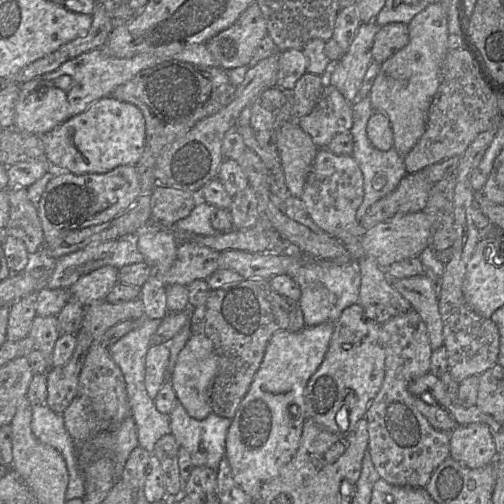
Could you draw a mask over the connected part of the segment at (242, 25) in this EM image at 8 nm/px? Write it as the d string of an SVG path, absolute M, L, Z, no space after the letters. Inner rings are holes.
M254 2L232 26L216 34L205 45L218 67L230 70L250 66L256 48L266 35L266 20Z

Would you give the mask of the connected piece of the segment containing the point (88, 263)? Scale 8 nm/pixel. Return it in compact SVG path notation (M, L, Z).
M134 238L92 244L56 259L51 265L46 288L68 289L81 276L103 266L113 266L119 270L123 266L144 261L145 257L138 251Z

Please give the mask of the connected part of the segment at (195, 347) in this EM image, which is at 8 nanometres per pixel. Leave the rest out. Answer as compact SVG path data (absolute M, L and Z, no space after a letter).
M195 334L190 337L178 355L174 370L170 376L170 384L180 402L190 417L203 420L211 410L211 391L218 369L218 357L213 342L204 334Z

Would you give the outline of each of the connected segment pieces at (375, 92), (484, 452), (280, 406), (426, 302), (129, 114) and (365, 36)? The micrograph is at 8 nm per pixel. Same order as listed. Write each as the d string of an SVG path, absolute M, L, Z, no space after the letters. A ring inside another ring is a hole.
M433 3L417 14L408 24L409 42L381 64L381 69L370 91L375 113L383 113L390 120L393 148L402 157L416 145L426 130L428 110L440 84L440 70L448 48L447 11L450 3Z
M471 423L457 426L449 435L449 457L468 468L486 466L497 457L496 446L486 424Z
M331 322L312 327L304 327L298 332L279 331L267 343L265 354L259 369L242 399L226 437L226 458L232 470L235 482L255 500L264 483L277 477L282 468L295 456L307 418L305 389L308 381L324 360L333 334Z
M426 274L391 280L392 285L425 322L432 350L443 346L443 323L439 313L437 285Z
M107 96L53 130L38 136L44 146L44 159L52 168L75 175L107 173L121 165L136 166L144 151L145 119L137 106Z
M375 21L362 23L348 51L332 65L326 77L326 83L336 87L352 104L372 62L374 38L380 28Z

